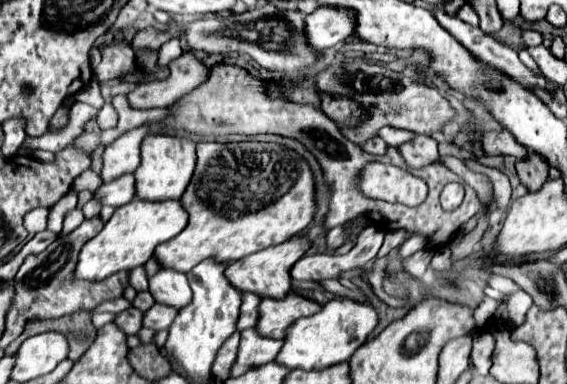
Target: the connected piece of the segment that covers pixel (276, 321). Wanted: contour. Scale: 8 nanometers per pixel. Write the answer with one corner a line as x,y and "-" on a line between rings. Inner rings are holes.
289,292
281,300
265,298
259,304
259,320
255,324
255,330
265,338
283,338
285,328
291,326
301,316
317,314
321,306
297,292

